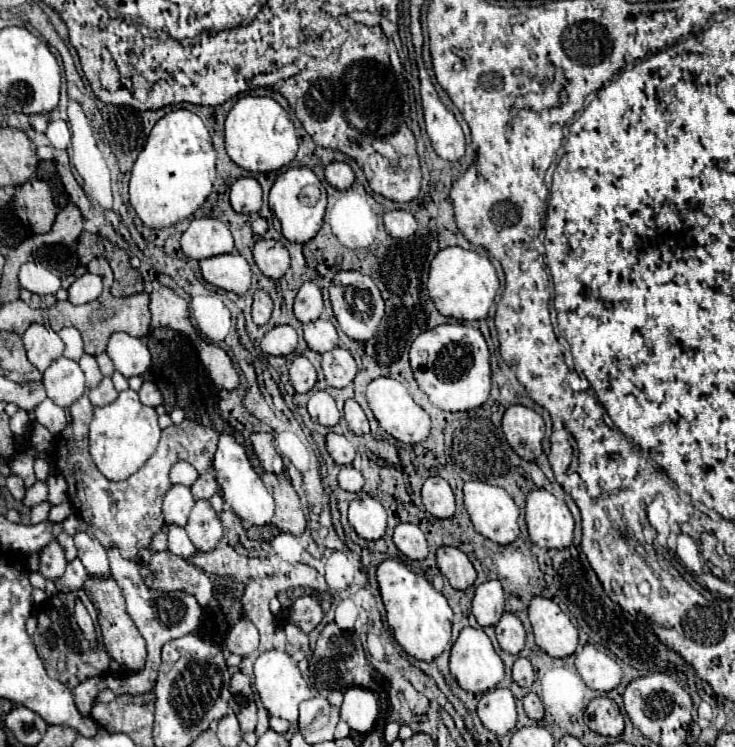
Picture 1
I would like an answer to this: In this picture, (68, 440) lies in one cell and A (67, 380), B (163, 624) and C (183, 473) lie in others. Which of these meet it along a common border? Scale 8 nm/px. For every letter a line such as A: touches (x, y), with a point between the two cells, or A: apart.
A: touches (76, 400)
B: touches (120, 553)
C: touches (186, 462)

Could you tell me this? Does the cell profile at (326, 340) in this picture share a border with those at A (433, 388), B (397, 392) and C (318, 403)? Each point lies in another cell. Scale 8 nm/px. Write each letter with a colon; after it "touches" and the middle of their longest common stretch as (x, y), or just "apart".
A: apart
B: apart
C: apart

